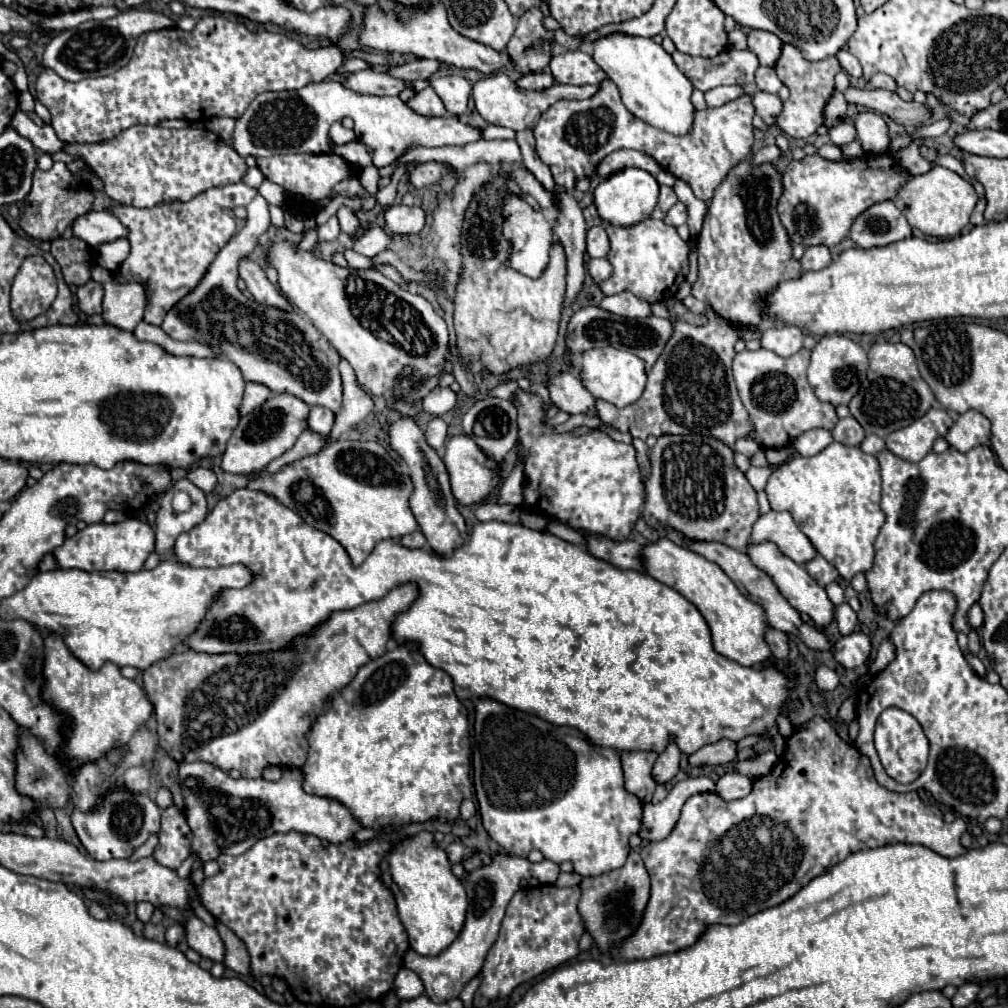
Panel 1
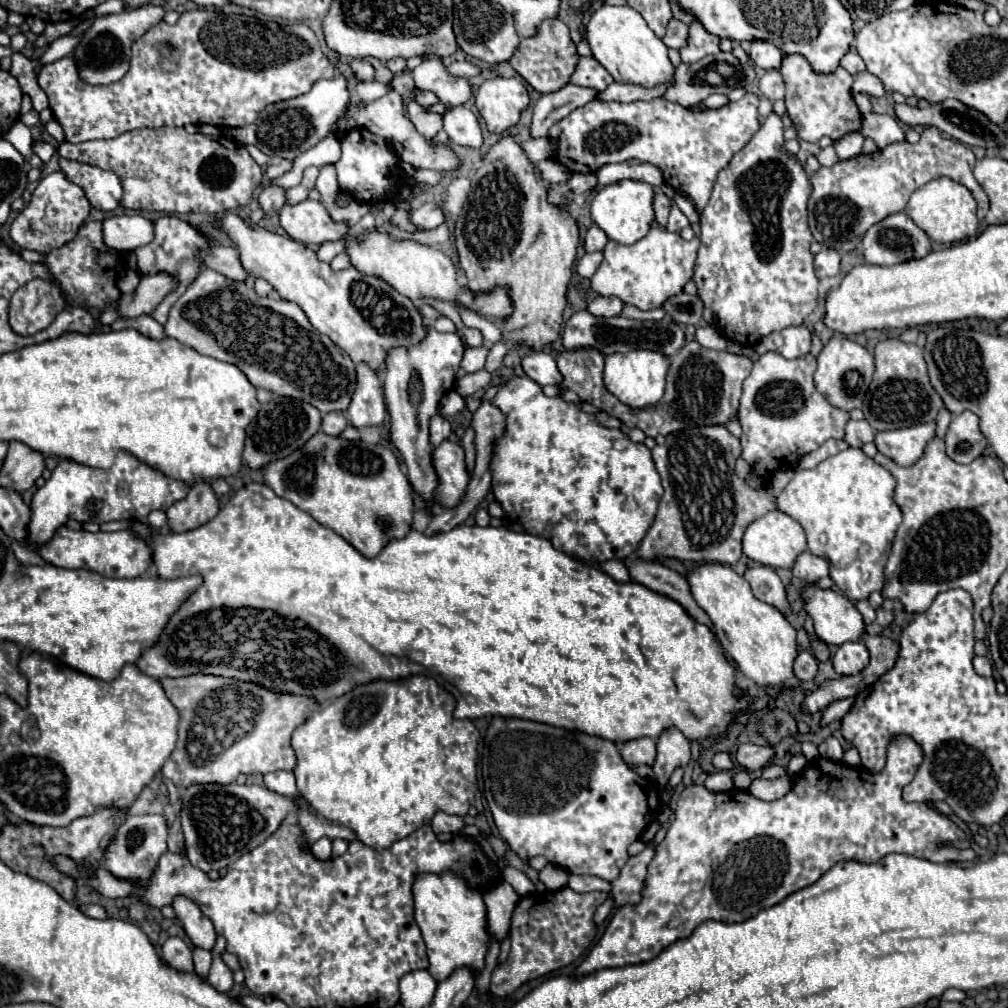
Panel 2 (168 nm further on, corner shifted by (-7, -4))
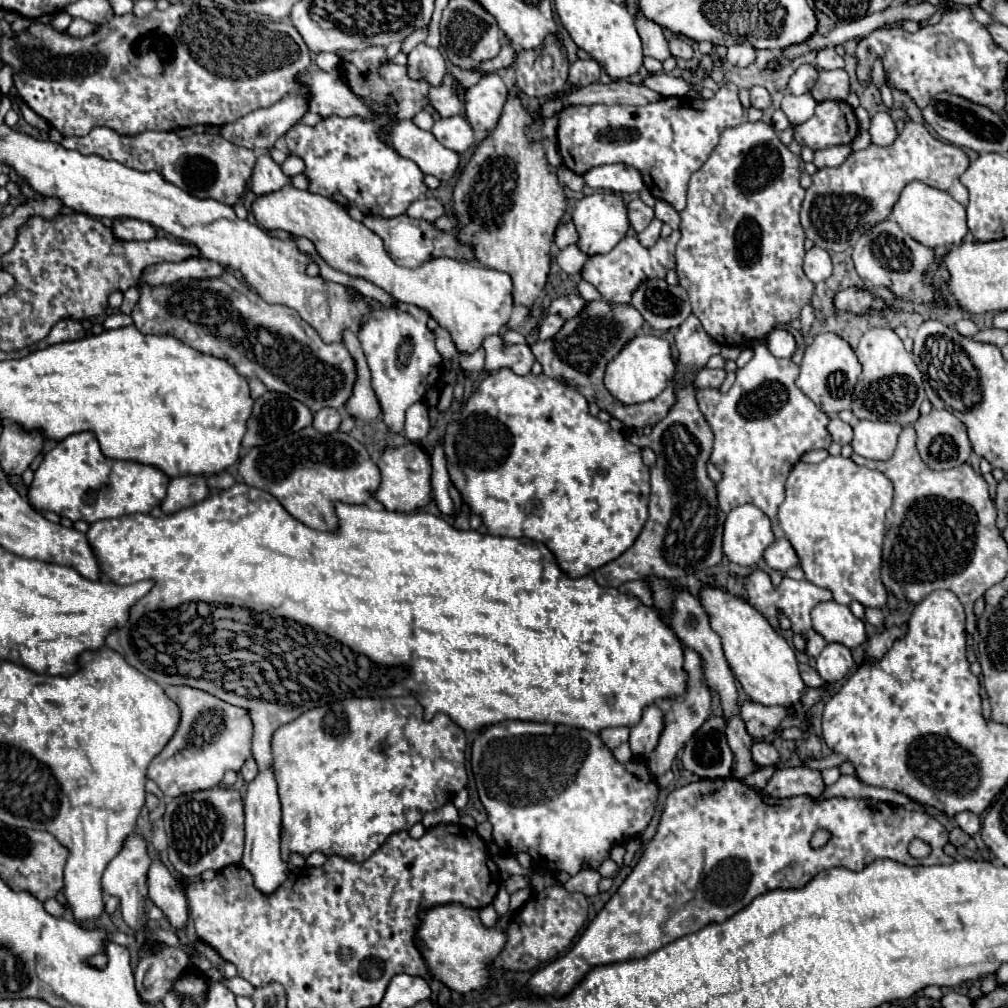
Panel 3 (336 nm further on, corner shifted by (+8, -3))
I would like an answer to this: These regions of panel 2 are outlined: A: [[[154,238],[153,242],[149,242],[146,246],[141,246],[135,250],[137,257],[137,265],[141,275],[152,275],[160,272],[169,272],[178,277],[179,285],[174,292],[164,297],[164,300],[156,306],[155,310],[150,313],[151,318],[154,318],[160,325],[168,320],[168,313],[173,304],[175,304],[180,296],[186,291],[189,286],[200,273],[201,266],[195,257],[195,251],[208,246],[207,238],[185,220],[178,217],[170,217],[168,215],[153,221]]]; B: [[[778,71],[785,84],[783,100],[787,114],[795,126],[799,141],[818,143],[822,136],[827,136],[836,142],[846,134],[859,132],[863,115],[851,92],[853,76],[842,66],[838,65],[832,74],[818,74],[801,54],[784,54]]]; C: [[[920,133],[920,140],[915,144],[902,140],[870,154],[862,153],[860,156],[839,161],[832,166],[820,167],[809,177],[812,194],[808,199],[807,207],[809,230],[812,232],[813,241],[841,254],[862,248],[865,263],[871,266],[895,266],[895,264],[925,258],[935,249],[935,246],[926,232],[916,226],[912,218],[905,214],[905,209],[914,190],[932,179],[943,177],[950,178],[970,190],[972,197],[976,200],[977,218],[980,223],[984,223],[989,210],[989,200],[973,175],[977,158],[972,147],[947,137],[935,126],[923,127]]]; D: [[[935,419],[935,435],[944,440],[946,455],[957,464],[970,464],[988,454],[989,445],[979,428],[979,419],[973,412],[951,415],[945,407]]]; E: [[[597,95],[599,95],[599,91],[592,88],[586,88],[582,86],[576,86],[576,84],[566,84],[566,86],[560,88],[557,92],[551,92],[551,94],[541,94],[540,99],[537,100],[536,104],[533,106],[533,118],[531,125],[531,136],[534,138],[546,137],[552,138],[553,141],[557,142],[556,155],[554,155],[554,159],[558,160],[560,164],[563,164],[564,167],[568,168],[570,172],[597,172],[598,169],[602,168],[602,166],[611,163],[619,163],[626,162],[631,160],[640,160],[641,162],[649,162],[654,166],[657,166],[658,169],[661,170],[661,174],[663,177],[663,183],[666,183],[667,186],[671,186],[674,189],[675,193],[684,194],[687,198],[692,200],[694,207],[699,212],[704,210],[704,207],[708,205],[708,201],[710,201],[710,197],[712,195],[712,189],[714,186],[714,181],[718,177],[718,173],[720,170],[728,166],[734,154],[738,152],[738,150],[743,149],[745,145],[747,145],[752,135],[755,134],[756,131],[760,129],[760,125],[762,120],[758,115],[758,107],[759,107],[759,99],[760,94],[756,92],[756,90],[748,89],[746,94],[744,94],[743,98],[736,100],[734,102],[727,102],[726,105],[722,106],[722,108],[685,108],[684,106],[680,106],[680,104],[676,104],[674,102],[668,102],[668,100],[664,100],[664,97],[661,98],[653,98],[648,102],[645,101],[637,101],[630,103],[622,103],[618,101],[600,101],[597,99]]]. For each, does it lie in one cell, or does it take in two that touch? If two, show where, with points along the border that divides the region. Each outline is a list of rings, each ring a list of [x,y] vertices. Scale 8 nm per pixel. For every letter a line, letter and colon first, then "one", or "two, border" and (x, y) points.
A: one
B: one
C: two, border (904, 211), (891, 213), (874, 223), (863, 234), (860, 242), (862, 247)
D: two, border (953, 415), (947, 427), (943, 439)
E: two, border (596, 99), (594, 98), (580, 107), (576, 107), (561, 118), (548, 130), (548, 135)

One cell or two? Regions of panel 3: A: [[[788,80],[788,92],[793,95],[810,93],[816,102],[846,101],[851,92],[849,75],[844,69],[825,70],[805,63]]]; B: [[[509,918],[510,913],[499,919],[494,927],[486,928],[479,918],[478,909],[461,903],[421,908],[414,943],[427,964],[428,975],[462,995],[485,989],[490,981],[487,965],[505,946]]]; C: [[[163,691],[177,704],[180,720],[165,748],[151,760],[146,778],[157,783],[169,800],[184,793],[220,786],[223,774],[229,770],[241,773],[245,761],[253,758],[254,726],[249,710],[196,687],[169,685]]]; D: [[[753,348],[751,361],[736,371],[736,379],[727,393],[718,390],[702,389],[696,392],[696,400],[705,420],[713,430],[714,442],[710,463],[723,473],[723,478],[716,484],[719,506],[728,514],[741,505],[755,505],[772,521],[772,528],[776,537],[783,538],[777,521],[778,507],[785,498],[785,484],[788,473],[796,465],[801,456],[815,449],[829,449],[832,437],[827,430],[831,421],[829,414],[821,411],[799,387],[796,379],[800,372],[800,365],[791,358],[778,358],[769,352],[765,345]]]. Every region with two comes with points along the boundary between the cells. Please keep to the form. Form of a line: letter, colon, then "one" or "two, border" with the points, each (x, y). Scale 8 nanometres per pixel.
A: two, border (819, 69), (818, 76), (809, 92)
B: one
C: one
D: one

